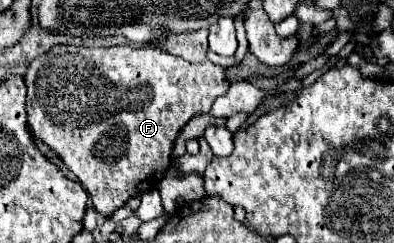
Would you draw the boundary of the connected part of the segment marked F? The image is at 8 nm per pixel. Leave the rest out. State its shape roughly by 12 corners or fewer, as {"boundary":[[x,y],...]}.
{"boundary":[[55,45],[29,129],[103,217],[159,185],[227,67]]}

